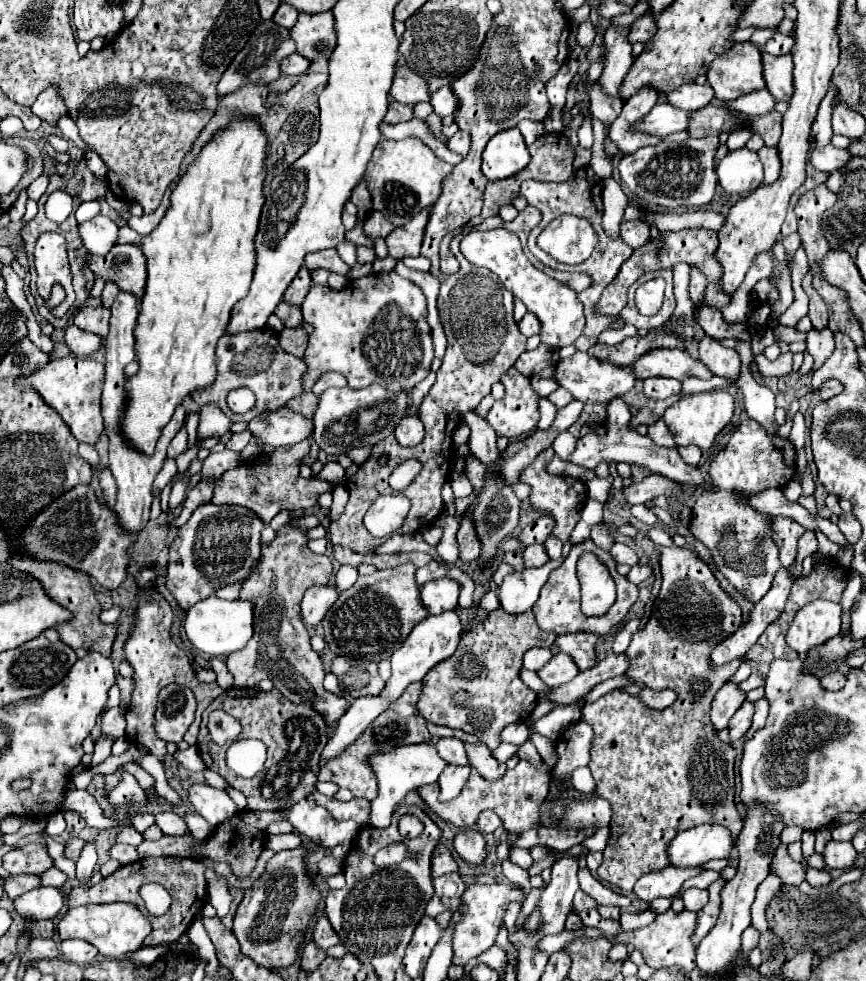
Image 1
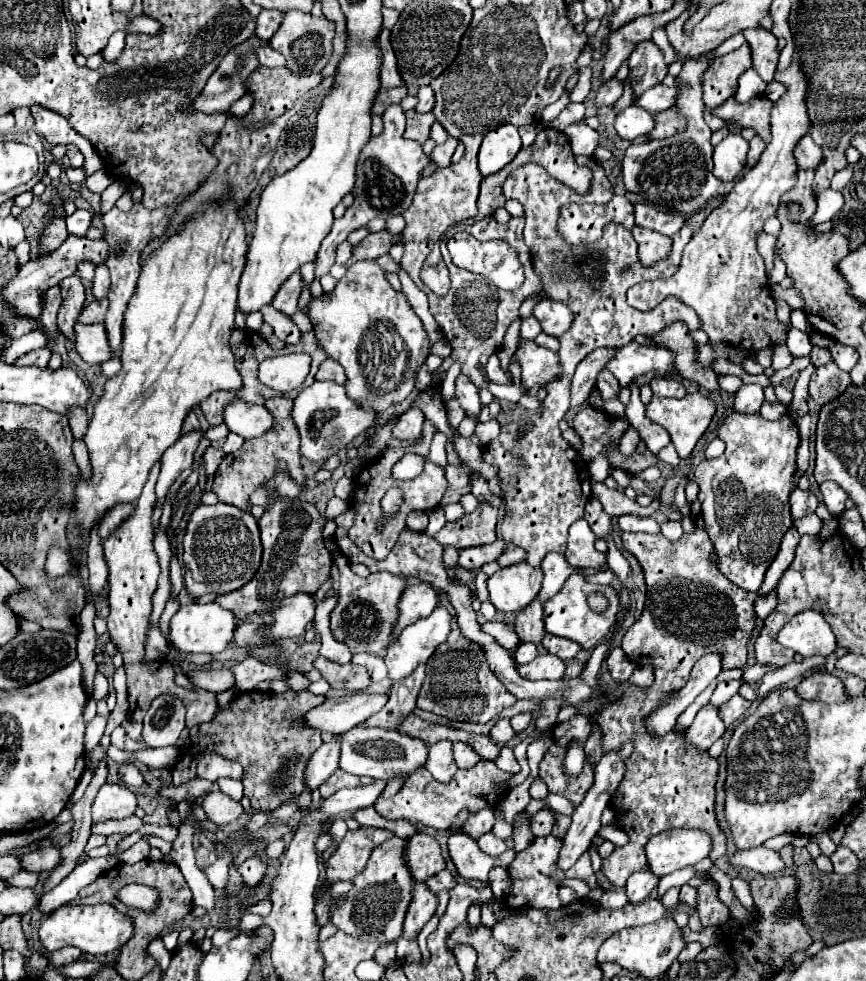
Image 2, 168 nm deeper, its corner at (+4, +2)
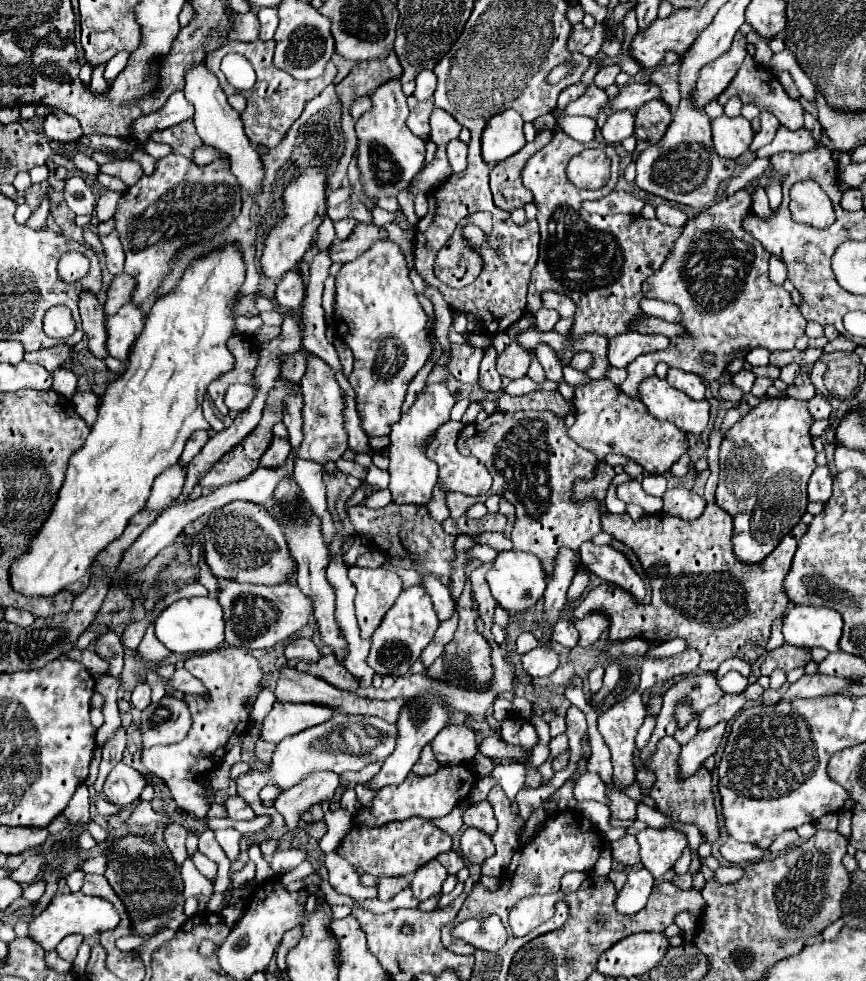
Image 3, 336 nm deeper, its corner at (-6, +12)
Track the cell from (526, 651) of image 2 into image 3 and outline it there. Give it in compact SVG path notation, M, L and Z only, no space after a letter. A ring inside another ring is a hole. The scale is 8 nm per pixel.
M530 632L520 634L520 636L518 636L518 640L516 640L516 650L518 650L518 654L526 654L526 652L530 652L530 650L538 648L538 646L540 646L540 644L538 644L538 640L536 640Z

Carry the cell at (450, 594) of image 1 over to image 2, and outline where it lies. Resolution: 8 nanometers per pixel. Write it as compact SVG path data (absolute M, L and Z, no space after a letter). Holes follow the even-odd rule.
M420 582L416 586L408 586L400 598L400 620L396 624L396 634L394 638L412 622L416 622L418 618L430 616L432 610L438 606L440 600L440 592L434 586L428 586L426 582Z

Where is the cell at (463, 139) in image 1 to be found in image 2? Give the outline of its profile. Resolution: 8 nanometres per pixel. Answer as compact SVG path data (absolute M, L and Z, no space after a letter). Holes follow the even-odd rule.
M448 136L448 140L446 140L444 144L438 144L438 146L434 148L434 152L432 152L432 158L434 158L436 166L442 166L442 168L448 166L448 164L450 164L450 156L454 154L456 146L458 146L458 140L452 138L452 136Z

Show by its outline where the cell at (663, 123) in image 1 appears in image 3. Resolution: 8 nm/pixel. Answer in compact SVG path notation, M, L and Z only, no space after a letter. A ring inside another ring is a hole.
M614 112L608 116L604 126L600 128L606 144L622 142L624 138L634 134L634 116L632 112Z

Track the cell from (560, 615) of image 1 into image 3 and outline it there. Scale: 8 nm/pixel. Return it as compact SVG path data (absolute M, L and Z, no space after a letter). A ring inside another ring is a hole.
M590 614L590 616L582 618L582 620L574 620L574 626L576 626L578 634L580 634L578 646L594 644L600 638L600 634L608 628L606 622L608 622L608 618L600 616L600 614Z

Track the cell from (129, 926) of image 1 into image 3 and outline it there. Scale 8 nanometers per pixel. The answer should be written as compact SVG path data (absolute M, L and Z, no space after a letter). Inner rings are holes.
M68 892L68 894L54 894L52 902L38 914L32 916L28 926L28 938L44 948L44 952L50 952L58 946L58 942L68 934L82 934L92 936L100 934L102 930L112 930L120 922L118 912L114 906L106 900L86 896L82 892Z

